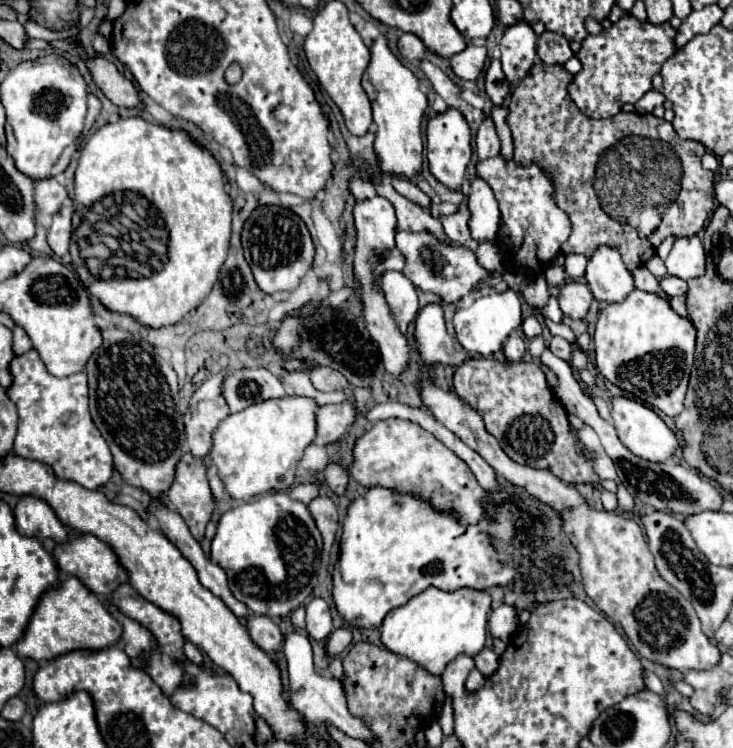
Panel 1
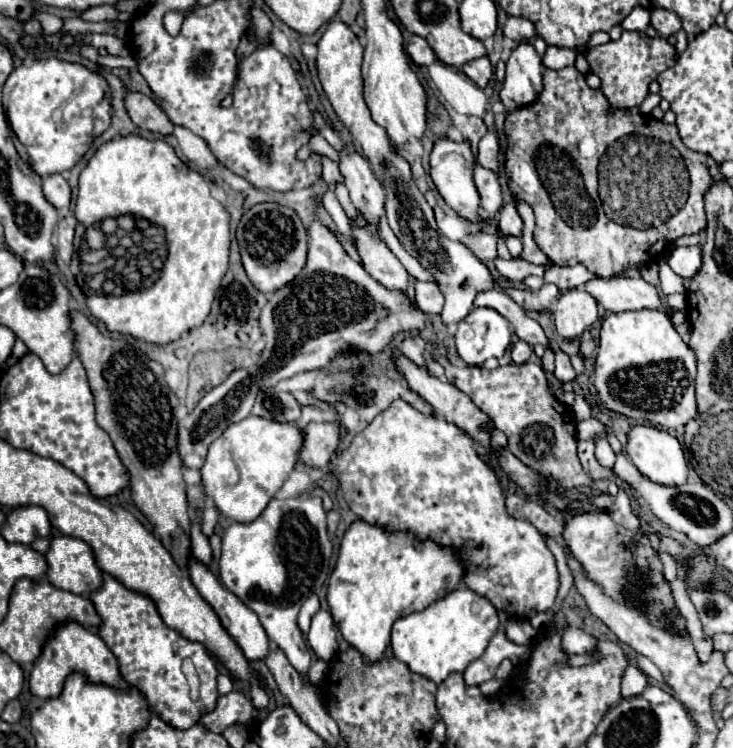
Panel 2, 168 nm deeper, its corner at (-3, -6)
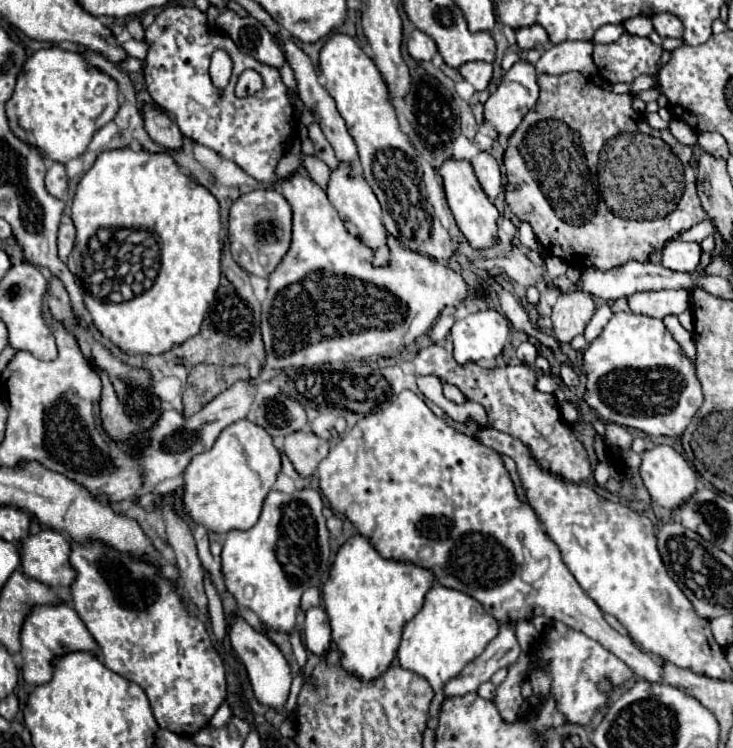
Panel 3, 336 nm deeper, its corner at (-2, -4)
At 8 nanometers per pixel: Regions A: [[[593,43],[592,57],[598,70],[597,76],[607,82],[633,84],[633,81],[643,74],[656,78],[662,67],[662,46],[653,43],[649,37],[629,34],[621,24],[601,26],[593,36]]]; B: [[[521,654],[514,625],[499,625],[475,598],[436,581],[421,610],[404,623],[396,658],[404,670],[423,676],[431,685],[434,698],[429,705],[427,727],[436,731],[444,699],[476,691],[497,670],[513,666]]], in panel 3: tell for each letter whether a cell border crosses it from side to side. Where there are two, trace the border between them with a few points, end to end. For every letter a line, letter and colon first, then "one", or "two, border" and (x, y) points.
A: two, border (625, 30), (614, 41), (594, 43)
B: two, border (500, 625), (497, 633), (482, 651), (444, 686), (444, 698)

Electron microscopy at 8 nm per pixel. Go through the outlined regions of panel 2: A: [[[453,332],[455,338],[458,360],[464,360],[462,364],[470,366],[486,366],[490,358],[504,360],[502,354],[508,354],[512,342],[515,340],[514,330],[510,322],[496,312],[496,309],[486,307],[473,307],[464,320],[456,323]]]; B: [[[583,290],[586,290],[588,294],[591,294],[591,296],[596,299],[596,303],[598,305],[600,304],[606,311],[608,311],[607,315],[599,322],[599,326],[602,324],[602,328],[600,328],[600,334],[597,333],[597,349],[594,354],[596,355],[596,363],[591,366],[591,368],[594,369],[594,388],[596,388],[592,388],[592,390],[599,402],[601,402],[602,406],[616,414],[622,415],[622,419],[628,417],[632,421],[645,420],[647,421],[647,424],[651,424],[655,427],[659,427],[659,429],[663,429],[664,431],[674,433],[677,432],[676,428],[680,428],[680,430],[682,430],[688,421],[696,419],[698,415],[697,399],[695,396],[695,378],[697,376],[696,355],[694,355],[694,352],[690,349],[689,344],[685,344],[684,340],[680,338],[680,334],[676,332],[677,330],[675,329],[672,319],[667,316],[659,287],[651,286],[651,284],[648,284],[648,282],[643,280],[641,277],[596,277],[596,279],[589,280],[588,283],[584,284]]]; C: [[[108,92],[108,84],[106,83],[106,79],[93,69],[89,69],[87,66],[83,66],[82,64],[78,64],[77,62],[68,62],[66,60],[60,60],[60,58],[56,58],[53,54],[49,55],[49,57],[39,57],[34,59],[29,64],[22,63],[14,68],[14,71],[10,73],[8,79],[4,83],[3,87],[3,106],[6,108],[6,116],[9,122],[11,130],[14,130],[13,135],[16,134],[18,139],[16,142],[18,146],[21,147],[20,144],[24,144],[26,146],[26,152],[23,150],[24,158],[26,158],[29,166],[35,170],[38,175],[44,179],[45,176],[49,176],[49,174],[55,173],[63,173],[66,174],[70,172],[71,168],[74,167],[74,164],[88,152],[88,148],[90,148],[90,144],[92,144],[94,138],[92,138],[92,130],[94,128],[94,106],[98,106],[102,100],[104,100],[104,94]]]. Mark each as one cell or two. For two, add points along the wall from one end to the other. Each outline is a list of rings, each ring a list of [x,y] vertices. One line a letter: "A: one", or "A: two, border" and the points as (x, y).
A: one
B: two, border (664, 311), (645, 308), (608, 312)
C: one

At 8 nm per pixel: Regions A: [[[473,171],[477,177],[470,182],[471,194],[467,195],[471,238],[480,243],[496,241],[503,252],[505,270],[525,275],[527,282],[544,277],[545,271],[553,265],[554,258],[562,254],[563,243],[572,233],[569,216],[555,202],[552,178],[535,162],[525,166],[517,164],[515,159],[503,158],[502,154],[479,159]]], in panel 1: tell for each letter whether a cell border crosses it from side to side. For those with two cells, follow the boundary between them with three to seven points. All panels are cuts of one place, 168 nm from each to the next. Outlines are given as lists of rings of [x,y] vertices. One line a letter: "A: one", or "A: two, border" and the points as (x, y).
A: two, border (477, 177), (480, 177), (490, 188), (498, 206), (499, 229), (496, 240)

